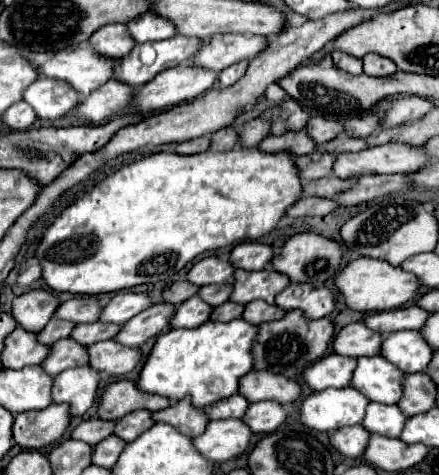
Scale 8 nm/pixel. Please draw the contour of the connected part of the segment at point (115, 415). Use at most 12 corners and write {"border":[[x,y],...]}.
{"border":[[119,380],[103,388],[101,420],[119,420],[133,410],[157,412],[171,400],[143,394],[135,382]]}

